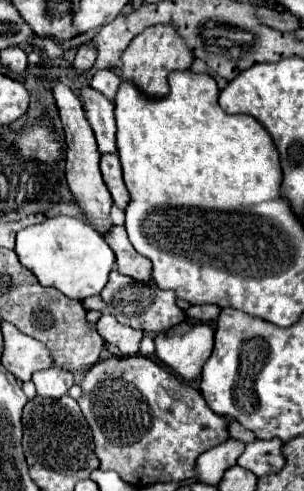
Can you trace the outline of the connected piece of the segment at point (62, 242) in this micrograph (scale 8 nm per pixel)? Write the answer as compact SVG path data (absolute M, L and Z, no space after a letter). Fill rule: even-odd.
M56 216L42 224L28 226L16 236L18 260L38 278L42 286L52 286L68 298L84 300L96 296L108 282L108 274L114 264L114 252L106 244L104 236L98 234L82 218Z

